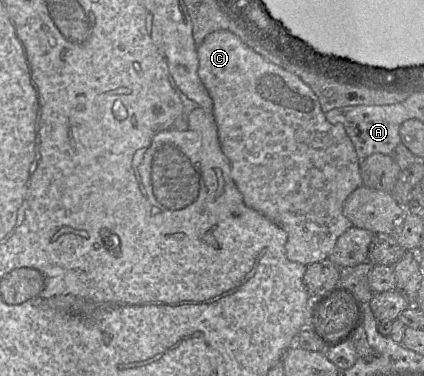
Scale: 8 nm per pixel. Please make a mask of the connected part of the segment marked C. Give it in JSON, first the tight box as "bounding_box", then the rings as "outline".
{"bounding_box":[197,30,363,266],"outline":[[[221,30],[209,34],[201,45],[198,46],[197,54],[197,73],[212,100],[220,145],[230,163],[231,178],[242,194],[244,203],[248,207],[260,212],[287,233],[285,251],[288,260],[307,266],[326,259],[333,250],[337,239],[353,226],[350,220],[343,215],[343,204],[355,189],[363,185],[360,160],[343,125],[341,123],[331,124],[327,121],[316,95],[297,76],[268,62],[231,32]]]}

